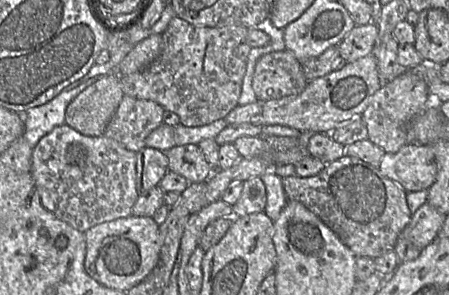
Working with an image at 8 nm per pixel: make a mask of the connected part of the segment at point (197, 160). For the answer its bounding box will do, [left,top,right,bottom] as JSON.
[165,144,215,183]

